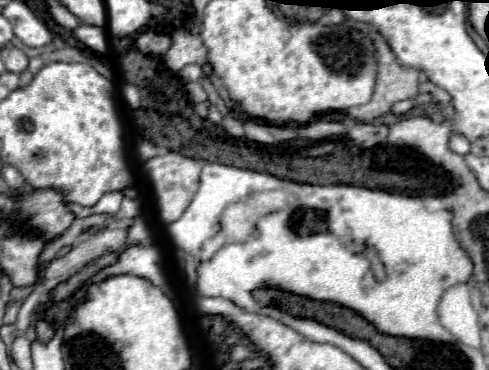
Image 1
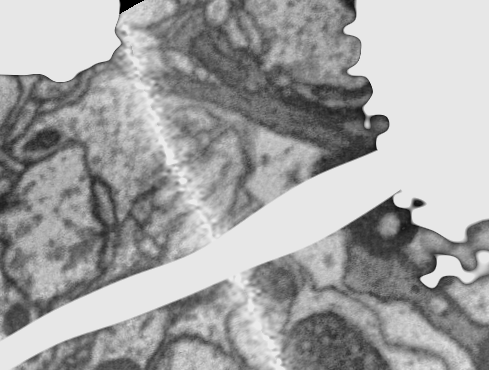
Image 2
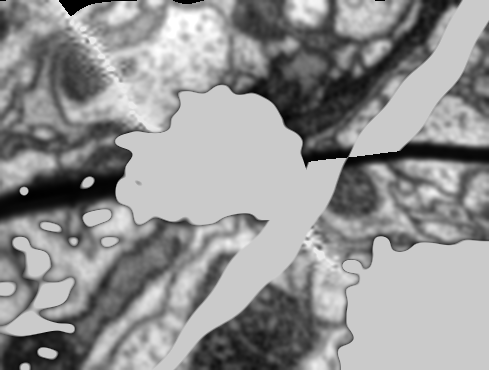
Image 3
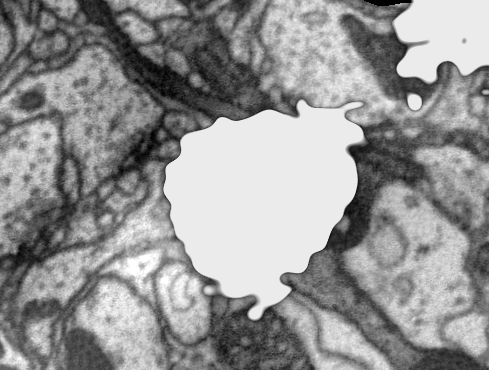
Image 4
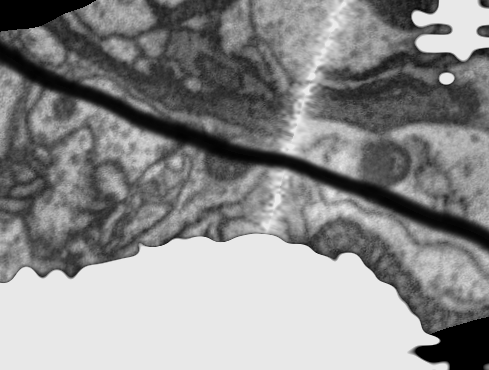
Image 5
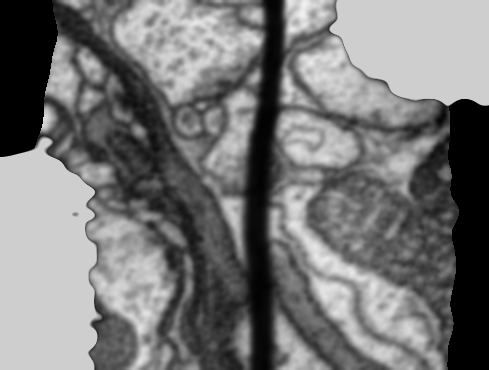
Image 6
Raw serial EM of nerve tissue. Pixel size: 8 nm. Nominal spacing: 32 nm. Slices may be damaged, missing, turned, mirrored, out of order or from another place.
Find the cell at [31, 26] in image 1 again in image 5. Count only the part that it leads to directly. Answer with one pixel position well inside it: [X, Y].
[39, 41]

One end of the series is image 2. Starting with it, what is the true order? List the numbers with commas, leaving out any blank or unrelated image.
2, 4, 6, 5, 3, 1

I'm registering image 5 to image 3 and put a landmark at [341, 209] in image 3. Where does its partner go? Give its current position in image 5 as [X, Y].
[238, 174]

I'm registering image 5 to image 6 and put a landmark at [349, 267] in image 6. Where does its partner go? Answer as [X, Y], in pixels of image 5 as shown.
[396, 245]

